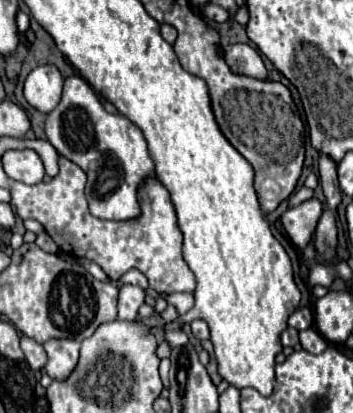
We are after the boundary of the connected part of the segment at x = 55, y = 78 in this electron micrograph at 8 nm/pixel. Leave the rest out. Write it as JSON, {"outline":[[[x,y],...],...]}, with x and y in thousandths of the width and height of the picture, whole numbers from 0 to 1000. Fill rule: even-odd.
{"outline":[[[119,157],[79,177],[68,201],[74,245],[113,274],[142,274],[176,230],[181,186],[153,157]]]}

